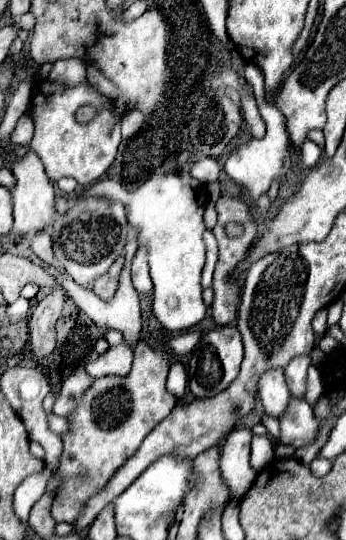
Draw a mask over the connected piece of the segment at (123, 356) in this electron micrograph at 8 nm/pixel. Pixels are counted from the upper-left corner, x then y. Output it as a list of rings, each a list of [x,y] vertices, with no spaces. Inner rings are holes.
[[[122,341],[116,347],[110,347],[106,353],[96,357],[86,365],[86,373],[90,377],[102,377],[102,375],[126,375],[132,365],[132,347],[128,347],[126,341]]]

